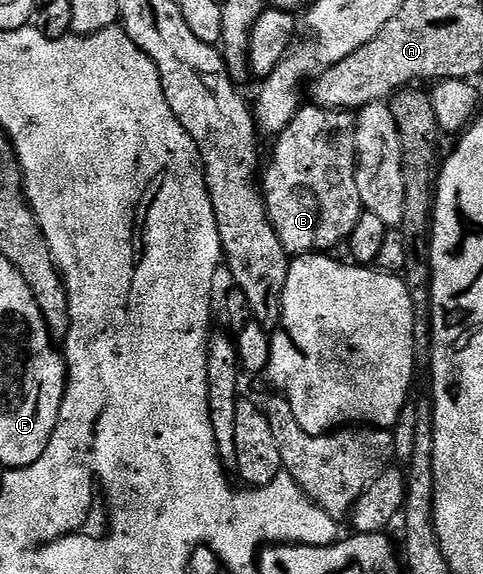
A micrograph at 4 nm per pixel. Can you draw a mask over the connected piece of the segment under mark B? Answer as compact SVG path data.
M313 107L311 111L301 110L297 112L295 118L286 126L286 130L282 130L279 136L275 137L276 153L272 156L272 165L269 168L267 165L262 176L262 191L264 201L268 206L268 216L272 219L272 225L276 227L276 233L282 246L290 254L324 254L332 250L328 248L334 247L335 244L343 245L354 230L354 226L358 226L358 218L362 211L360 195L358 194L358 178L356 177L358 167L356 162L356 116L348 110L325 110Z

